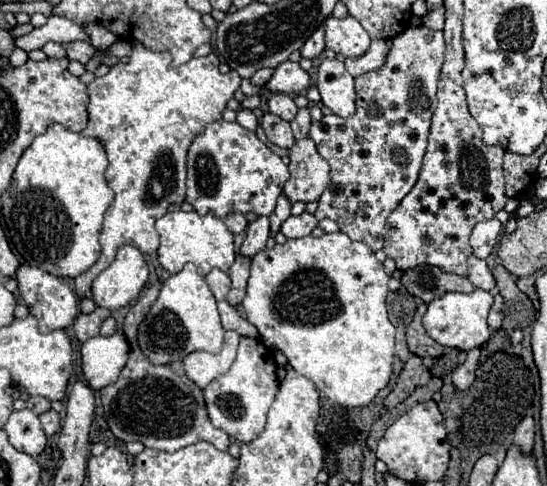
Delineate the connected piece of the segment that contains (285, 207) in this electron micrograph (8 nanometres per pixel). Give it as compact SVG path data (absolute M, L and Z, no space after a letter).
M280 195L280 197L278 197L278 205L276 205L274 213L270 215L272 233L278 233L278 231L280 231L280 225L290 217L290 209L292 209L292 203L288 201L288 197L286 197L286 195Z

